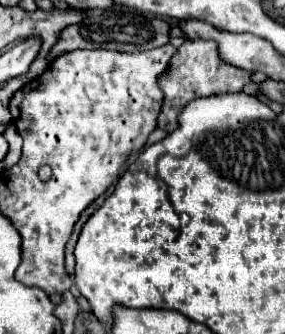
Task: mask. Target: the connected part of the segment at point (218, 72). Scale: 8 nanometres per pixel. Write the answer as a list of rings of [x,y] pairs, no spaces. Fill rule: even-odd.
[[[203,39],[185,41],[177,49],[177,53],[173,55],[169,71],[159,81],[161,89],[165,93],[163,109],[159,113],[159,127],[165,129],[173,121],[173,129],[175,129],[181,109],[197,97],[211,97],[211,95],[221,95],[221,93],[239,93],[239,91],[243,91],[243,87],[251,81],[251,75],[253,75],[251,71],[243,71],[239,67],[233,67],[233,65],[221,61],[215,41],[203,41]]]

